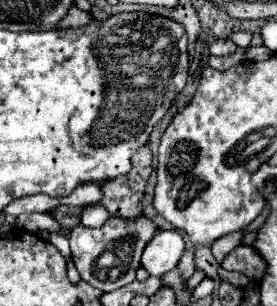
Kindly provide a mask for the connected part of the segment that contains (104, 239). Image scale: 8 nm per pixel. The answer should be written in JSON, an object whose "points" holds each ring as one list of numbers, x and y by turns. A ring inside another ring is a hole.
{"points":[[137,216,137,218,109,218,101,228,87,228,83,224,77,224,71,234,69,234,69,242,71,242,71,254,73,254,73,260,75,260,75,266,81,274,81,278,85,282,89,282,91,286,99,288,99,290,117,290,121,286,127,286,135,280,135,270,139,268,139,262,141,262,141,254,143,254,143,248,145,244,153,238,153,234,157,232,159,228,145,216],[103,252,117,252,117,258,119,262,125,264,125,272,117,278,117,280,99,280,95,276,95,270,93,270,93,264,95,260,103,254]]}

